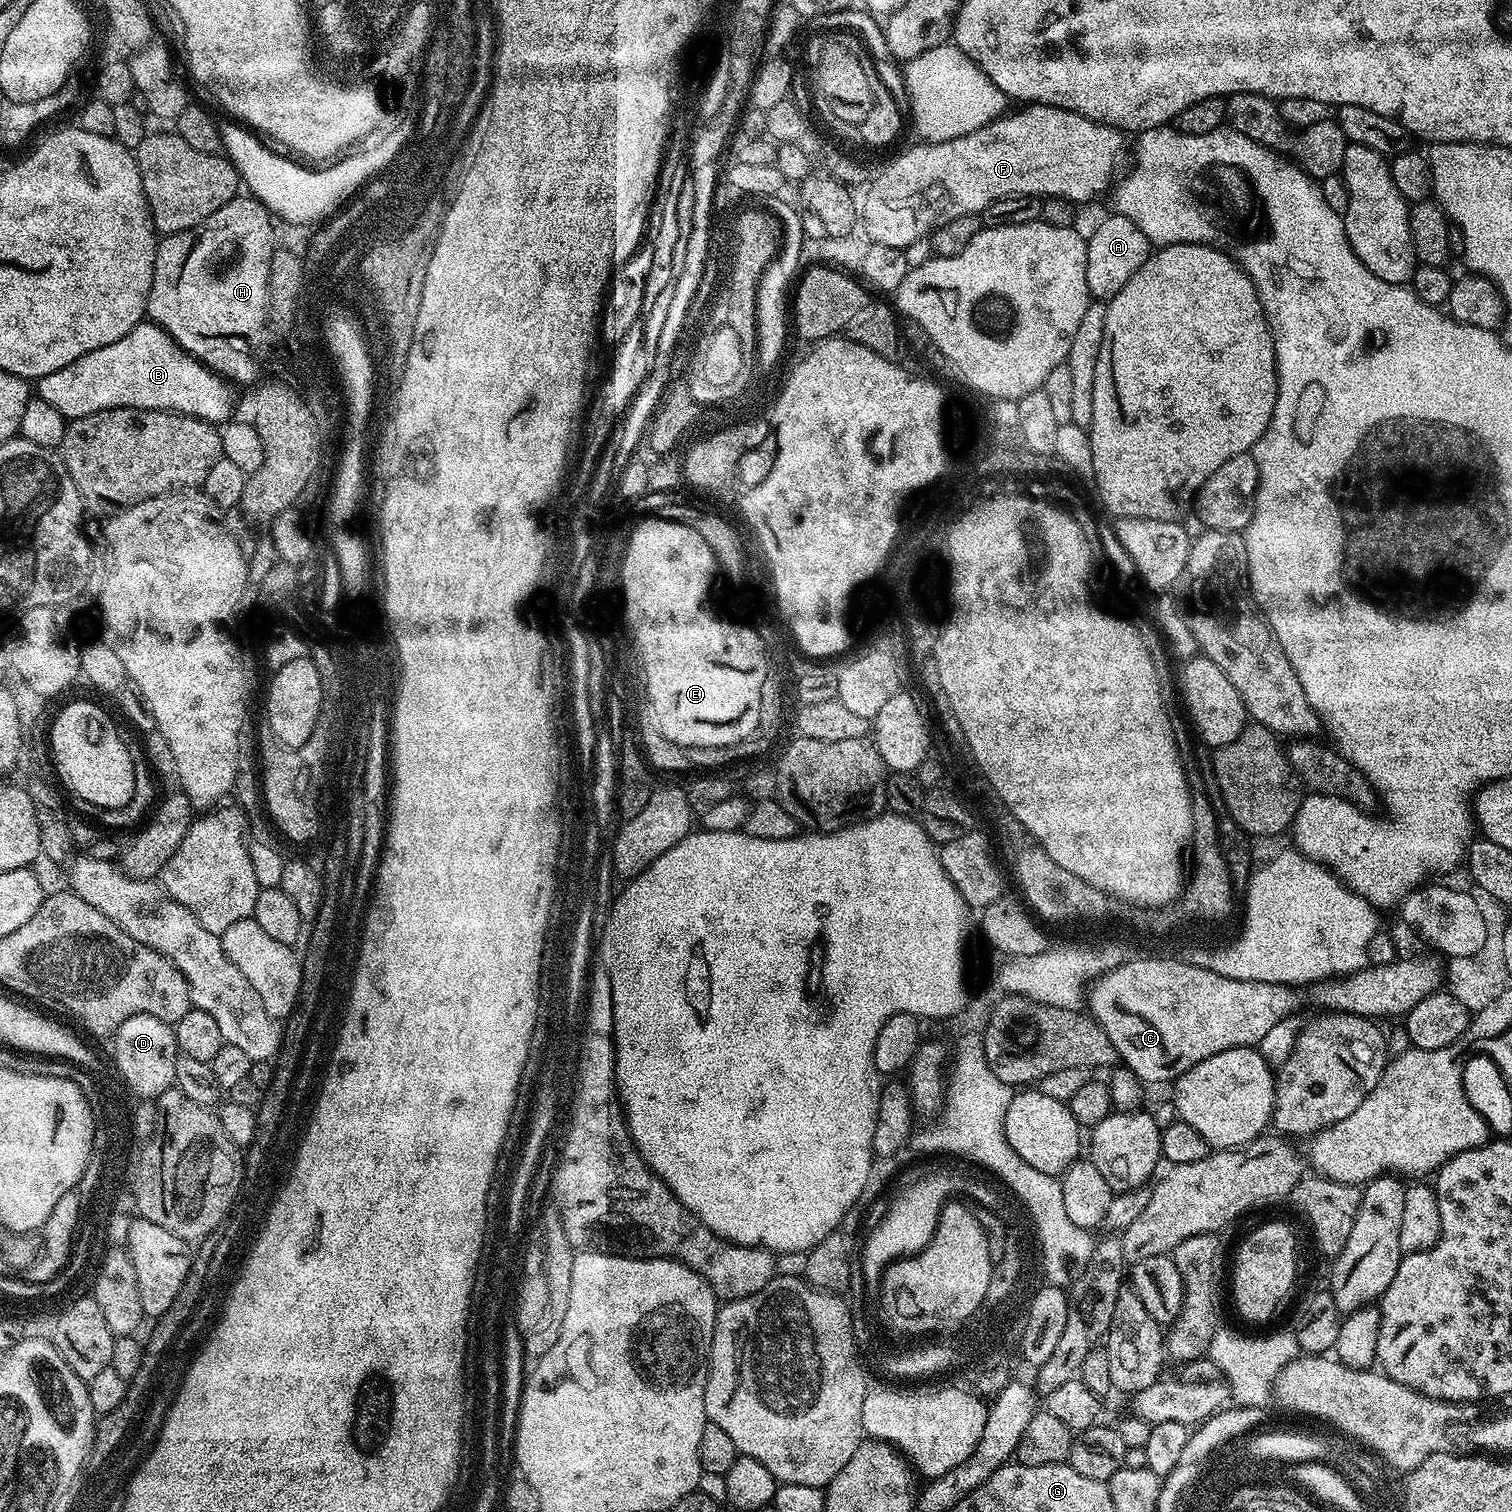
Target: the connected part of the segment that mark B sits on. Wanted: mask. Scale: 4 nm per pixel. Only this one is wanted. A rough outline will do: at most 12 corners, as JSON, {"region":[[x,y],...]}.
{"region":[[166,329],[41,376],[68,422],[111,408],[181,412],[220,426],[225,377]]}

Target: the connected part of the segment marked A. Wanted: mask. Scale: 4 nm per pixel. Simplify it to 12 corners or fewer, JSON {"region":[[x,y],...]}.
{"region":[[1111,215],[1086,236],[1089,297],[1107,302],[1154,251]]}

